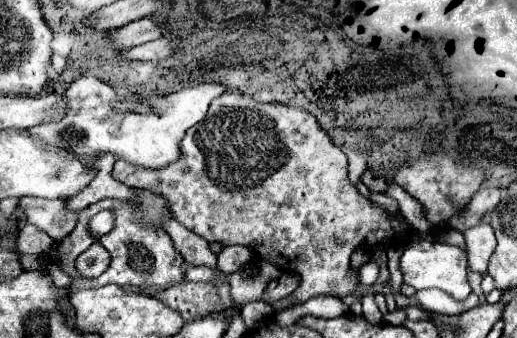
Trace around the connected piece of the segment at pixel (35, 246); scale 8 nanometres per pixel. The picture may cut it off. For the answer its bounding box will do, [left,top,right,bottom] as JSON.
[18,224,52,254]

